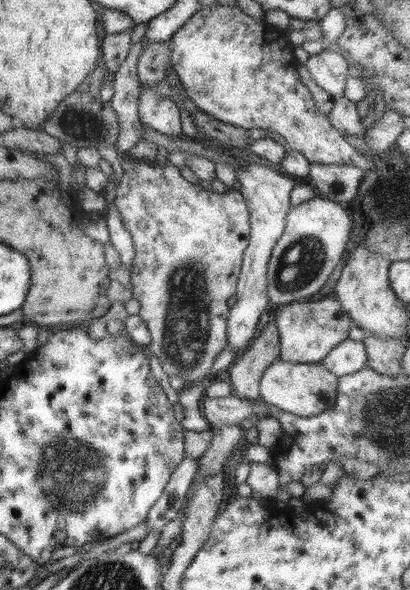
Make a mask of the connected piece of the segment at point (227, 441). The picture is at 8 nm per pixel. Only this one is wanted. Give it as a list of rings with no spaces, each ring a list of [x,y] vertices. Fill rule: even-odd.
[[[228,424],[213,427],[212,431],[214,435],[211,438],[208,451],[205,451],[202,457],[197,460],[200,465],[198,472],[196,472],[196,478],[194,478],[197,482],[206,479],[214,472],[223,473],[223,467],[229,457],[246,436],[246,431],[241,428],[241,425]]]

